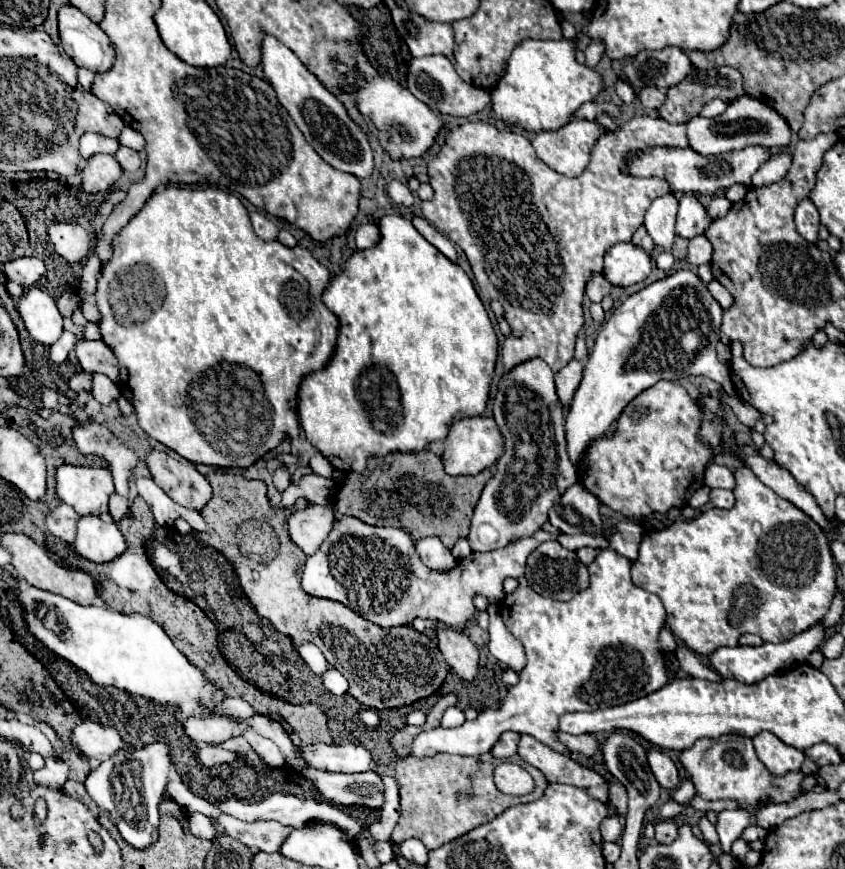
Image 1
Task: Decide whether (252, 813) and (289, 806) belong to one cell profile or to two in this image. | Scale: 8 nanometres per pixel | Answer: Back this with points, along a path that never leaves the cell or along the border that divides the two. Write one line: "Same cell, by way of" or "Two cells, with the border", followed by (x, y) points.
Same cell, by way of (264, 809)

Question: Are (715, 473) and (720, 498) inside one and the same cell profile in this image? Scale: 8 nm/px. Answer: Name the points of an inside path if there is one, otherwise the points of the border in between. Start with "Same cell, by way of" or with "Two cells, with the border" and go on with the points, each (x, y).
Two cells, with the border (712, 490), (714, 488), (734, 490)

